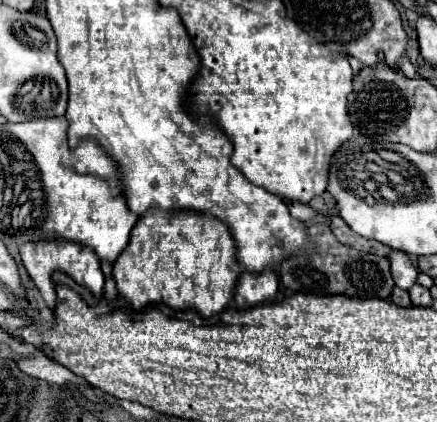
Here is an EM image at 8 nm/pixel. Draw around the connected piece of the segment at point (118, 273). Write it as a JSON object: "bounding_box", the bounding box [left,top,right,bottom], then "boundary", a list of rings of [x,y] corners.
{"bounding_box":[113,209,241,317],"boundary":[[[157,209],[153,213],[149,211],[137,221],[131,233],[129,247],[113,263],[113,279],[117,283],[119,297],[125,299],[131,309],[139,311],[147,305],[163,303],[179,311],[195,309],[201,317],[221,315],[231,305],[239,273],[241,267],[235,261],[235,245],[229,229],[211,215],[199,215],[191,211],[181,211],[173,215],[165,215],[165,211]]]}

